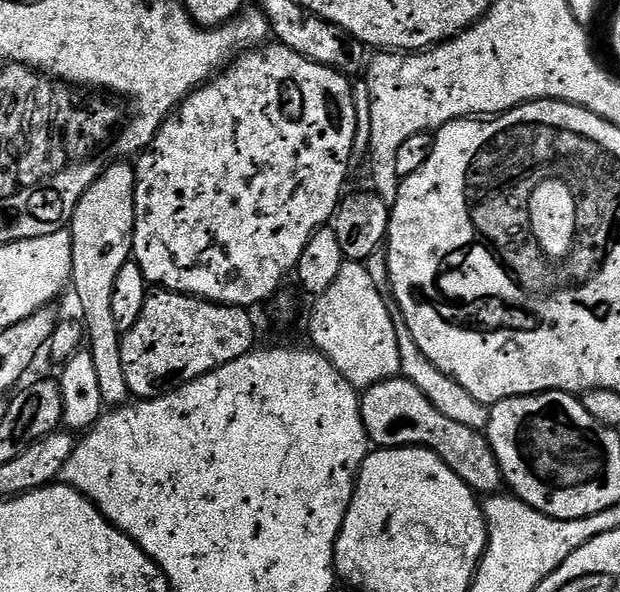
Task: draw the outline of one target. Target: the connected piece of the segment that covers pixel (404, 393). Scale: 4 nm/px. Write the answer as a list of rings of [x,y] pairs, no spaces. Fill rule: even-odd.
[[[395,378],[363,389],[360,417],[368,431],[369,441],[376,448],[428,448],[437,452],[442,462],[446,462],[446,466],[450,466],[450,470],[454,470],[454,474],[458,474],[458,478],[462,478],[462,482],[466,482],[473,492],[496,494],[501,491],[500,464],[487,435],[446,418],[446,414],[438,414],[430,398],[426,398],[414,382]]]

